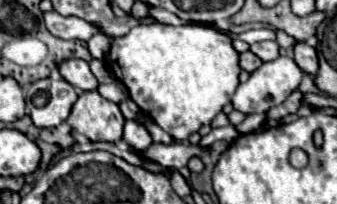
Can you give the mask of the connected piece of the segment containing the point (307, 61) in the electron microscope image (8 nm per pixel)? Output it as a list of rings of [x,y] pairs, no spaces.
[[[296,42],[294,44],[294,62],[300,66],[300,70],[304,70],[312,76],[318,72],[316,50],[312,46],[308,46],[306,42]]]

